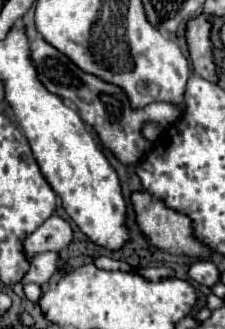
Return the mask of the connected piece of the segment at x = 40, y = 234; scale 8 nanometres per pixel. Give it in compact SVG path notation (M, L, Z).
M52 214L42 226L36 228L36 232L32 232L26 242L24 242L24 250L26 250L26 256L32 260L34 254L40 254L40 252L48 252L48 250L62 250L70 244L72 240L72 228L70 224L60 218L58 214Z

